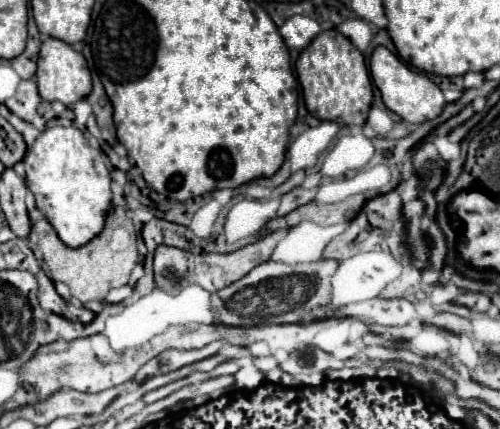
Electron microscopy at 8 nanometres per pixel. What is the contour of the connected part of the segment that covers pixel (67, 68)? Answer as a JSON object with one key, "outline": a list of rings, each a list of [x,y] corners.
{"outline":[[[46,38],[42,42],[36,78],[38,78],[38,92],[48,102],[60,100],[66,106],[70,106],[92,92],[92,76],[90,76],[86,58],[80,52],[76,52],[70,44],[60,42],[58,38]]]}

